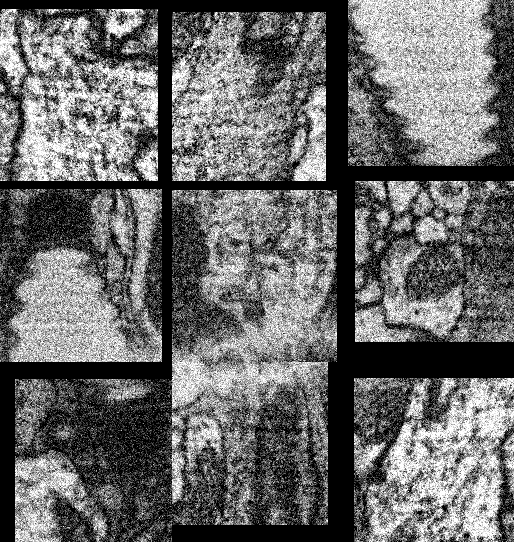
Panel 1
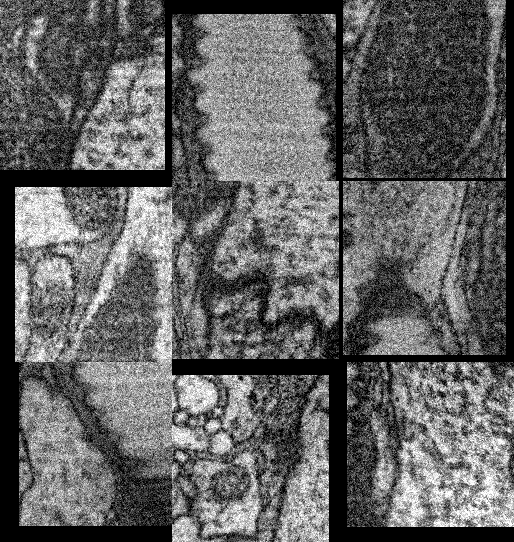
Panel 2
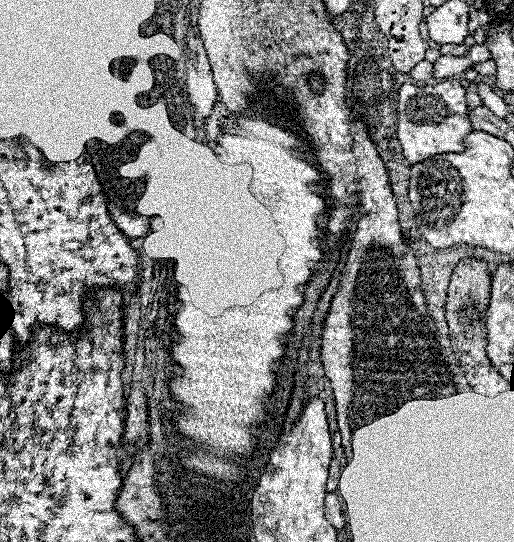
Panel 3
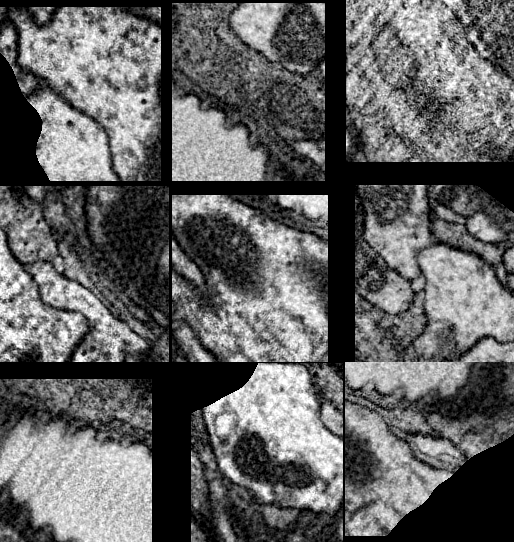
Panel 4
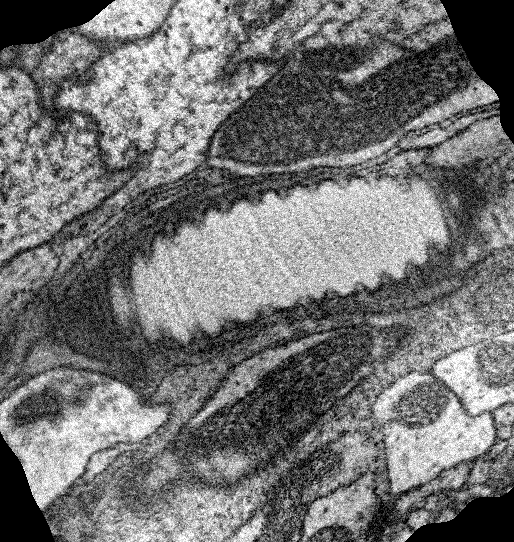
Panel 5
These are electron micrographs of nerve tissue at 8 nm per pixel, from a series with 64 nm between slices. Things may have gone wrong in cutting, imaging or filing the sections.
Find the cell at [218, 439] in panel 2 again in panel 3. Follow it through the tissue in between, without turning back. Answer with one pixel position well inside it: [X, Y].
[423, 71]

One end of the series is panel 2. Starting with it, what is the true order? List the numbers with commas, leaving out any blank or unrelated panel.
2, 3, 5, 1, 4

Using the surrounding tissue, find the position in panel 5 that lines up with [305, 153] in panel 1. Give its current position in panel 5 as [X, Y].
[89, 465]

